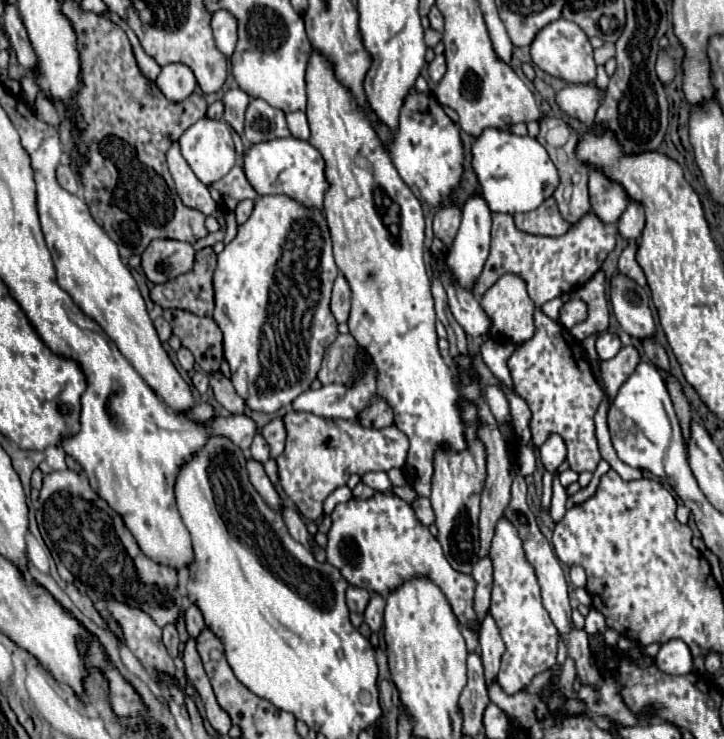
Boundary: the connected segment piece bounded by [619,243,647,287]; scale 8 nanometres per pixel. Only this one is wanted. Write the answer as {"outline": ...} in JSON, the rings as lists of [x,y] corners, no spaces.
{"outline":[[[629,243],[621,257],[619,257],[619,273],[625,275],[625,277],[631,277],[633,281],[637,281],[641,287],[645,287],[645,275],[643,275],[643,269],[639,267],[639,263],[635,261],[635,253],[637,253],[637,245],[635,243]]]}

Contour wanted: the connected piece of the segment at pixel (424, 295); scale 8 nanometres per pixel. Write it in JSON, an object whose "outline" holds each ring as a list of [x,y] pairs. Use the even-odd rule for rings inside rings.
{"outline":[[[313,51],[311,55],[311,61],[309,61],[309,67],[307,67],[307,119],[309,119],[309,129],[311,129],[311,137],[309,137],[309,143],[323,155],[325,163],[327,163],[327,181],[329,181],[329,191],[325,195],[325,219],[327,219],[327,225],[329,225],[329,231],[331,231],[331,241],[333,241],[333,255],[335,255],[335,263],[337,267],[343,271],[345,279],[349,281],[351,285],[351,291],[353,291],[353,299],[351,299],[351,317],[349,317],[349,329],[351,329],[351,335],[357,339],[359,345],[363,345],[363,349],[369,353],[369,357],[373,359],[373,363],[377,365],[377,397],[385,399],[387,405],[391,407],[393,415],[395,415],[395,425],[397,429],[401,429],[409,441],[411,441],[411,447],[409,447],[409,455],[407,455],[407,463],[405,463],[405,471],[411,475],[413,479],[413,489],[417,491],[419,497],[429,497],[431,493],[431,477],[433,477],[433,453],[437,447],[443,447],[443,445],[451,445],[453,449],[457,451],[463,451],[467,447],[467,441],[465,441],[465,427],[463,427],[463,421],[459,417],[459,389],[457,389],[457,383],[455,383],[455,375],[453,371],[445,365],[441,353],[439,353],[439,347],[437,347],[437,333],[435,333],[435,309],[433,309],[433,297],[431,297],[431,283],[429,283],[429,277],[427,277],[427,269],[425,269],[425,259],[423,259],[423,241],[425,241],[425,221],[423,221],[423,209],[421,209],[421,203],[419,199],[411,193],[411,189],[401,181],[397,169],[393,167],[389,155],[385,153],[385,149],[381,149],[381,141],[377,137],[377,133],[373,131],[371,123],[367,121],[367,117],[357,109],[355,101],[351,99],[349,91],[335,79],[333,75],[333,67],[331,63],[319,55],[317,51]]]}

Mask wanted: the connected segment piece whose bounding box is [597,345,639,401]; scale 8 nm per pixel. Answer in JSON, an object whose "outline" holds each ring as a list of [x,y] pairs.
{"outline":[[[633,345],[623,347],[613,359],[609,361],[597,361],[601,369],[601,379],[605,381],[605,393],[609,393],[609,401],[617,395],[617,389],[627,381],[627,377],[633,373],[633,369],[639,363],[639,353]]]}

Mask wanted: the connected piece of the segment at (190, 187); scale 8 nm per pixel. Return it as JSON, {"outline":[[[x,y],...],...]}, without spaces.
{"outline":[[[173,143],[173,147],[167,153],[167,163],[169,163],[169,171],[171,177],[175,181],[175,189],[177,195],[181,197],[183,205],[189,209],[197,209],[205,215],[221,215],[221,209],[217,209],[217,203],[213,201],[213,197],[209,195],[207,185],[203,185],[195,173],[191,171],[191,167],[187,165],[187,161],[183,159],[179,145]]]}

